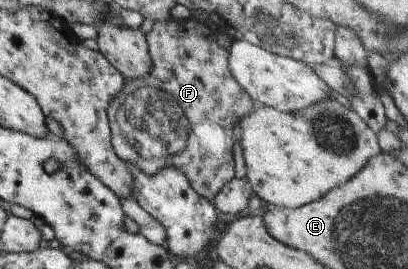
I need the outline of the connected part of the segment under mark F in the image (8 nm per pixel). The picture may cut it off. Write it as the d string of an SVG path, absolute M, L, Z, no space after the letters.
M190 16L183 20L170 19L167 22L154 22L151 30L147 33L147 50L153 63L151 72L139 80L132 81L131 84L125 81L125 87L114 97L107 109L107 120L109 121L111 146L114 153L124 162L138 166L145 174L156 173L156 170L172 166L179 169L190 182L192 189L200 194L205 200L212 201L214 194L224 185L234 178L234 162L232 160L232 145L234 145L234 125L239 123L241 118L253 111L253 99L245 93L238 85L238 82L232 77L228 69L228 51L220 46L214 38L214 31L208 28L204 22L199 22L196 18Z

